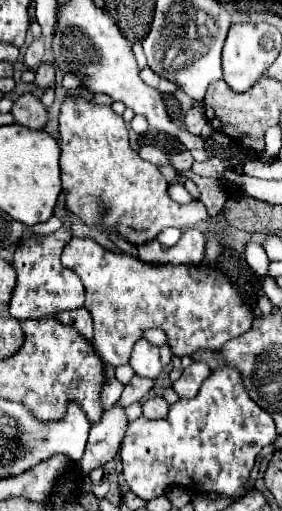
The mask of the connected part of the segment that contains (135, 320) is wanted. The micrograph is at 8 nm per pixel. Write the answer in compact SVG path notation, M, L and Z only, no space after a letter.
M72 238L64 246L62 264L72 272L76 272L84 284L86 290L84 306L88 308L94 320L94 350L110 366L128 364L132 346L136 344L136 340L142 338L142 332L146 328L158 328L166 332L168 344L176 356L190 356L200 350L212 350L212 352L220 350L228 340L244 334L254 320L254 308L242 300L238 288L216 266L206 266L206 264L154 266L138 258L132 258L130 254L124 252L108 252L92 238Z

